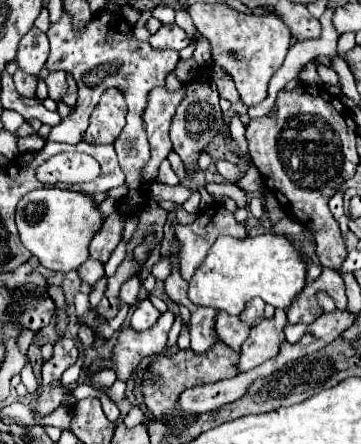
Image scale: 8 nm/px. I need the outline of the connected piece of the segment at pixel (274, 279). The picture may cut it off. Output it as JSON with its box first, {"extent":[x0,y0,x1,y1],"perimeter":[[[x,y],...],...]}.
{"extent":[188,233,308,315],"perimeter":[[[264,233],[246,239],[224,235],[214,241],[206,259],[192,275],[188,297],[196,305],[222,309],[230,315],[240,315],[244,305],[254,297],[260,297],[268,305],[286,311],[306,285],[306,269],[308,265],[304,263],[302,253],[284,235]]]}

